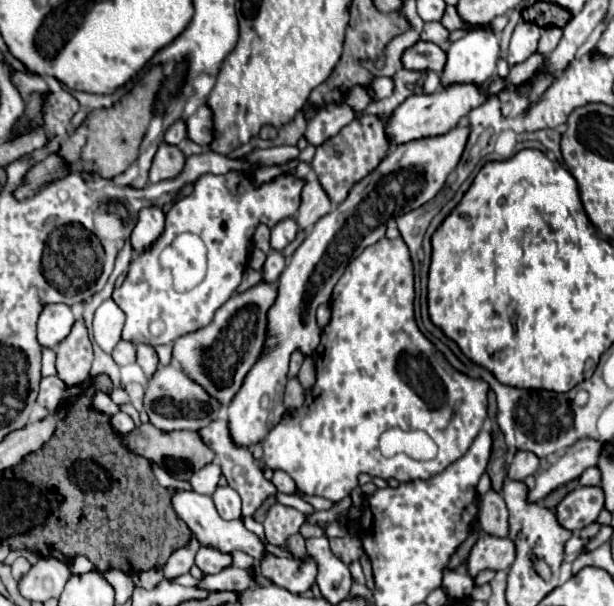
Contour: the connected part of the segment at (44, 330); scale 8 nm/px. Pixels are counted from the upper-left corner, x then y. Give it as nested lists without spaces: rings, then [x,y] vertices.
[[[62,303],[46,305],[38,319],[40,345],[48,349],[58,347],[68,337],[72,325],[74,325],[74,315],[68,305],[62,305]]]

